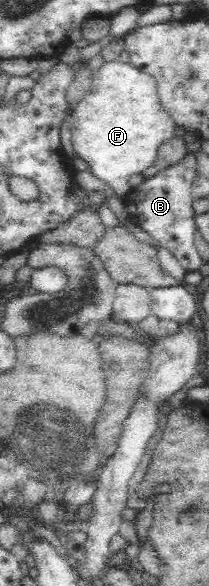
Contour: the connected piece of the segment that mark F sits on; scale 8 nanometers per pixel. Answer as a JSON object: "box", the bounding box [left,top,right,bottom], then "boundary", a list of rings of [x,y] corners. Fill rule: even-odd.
{"box":[72,60,175,200],"boundary":[[[121,60],[107,62],[94,71],[92,86],[77,104],[72,125],[72,146],[78,158],[85,160],[91,173],[110,186],[117,197],[124,200],[132,189],[127,180],[133,174],[142,173],[153,165],[159,147],[175,137],[175,121],[163,109],[158,96],[158,84],[153,75]]]}

